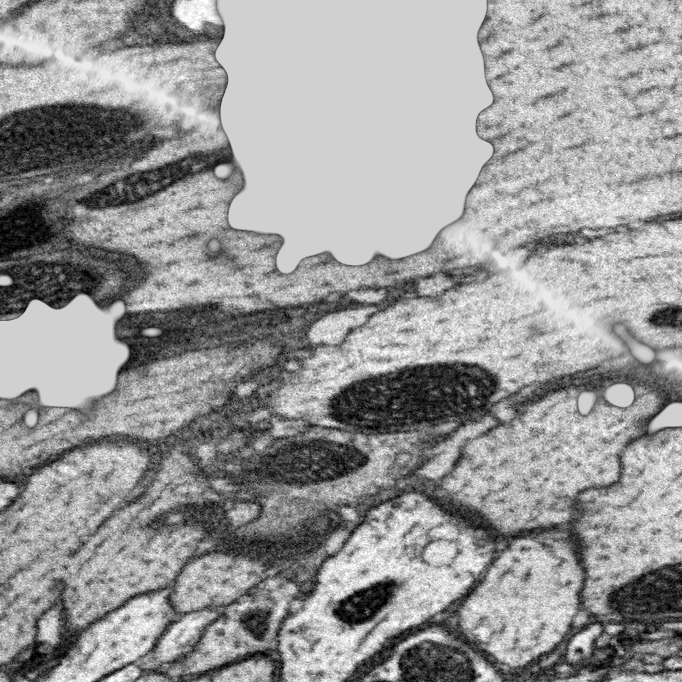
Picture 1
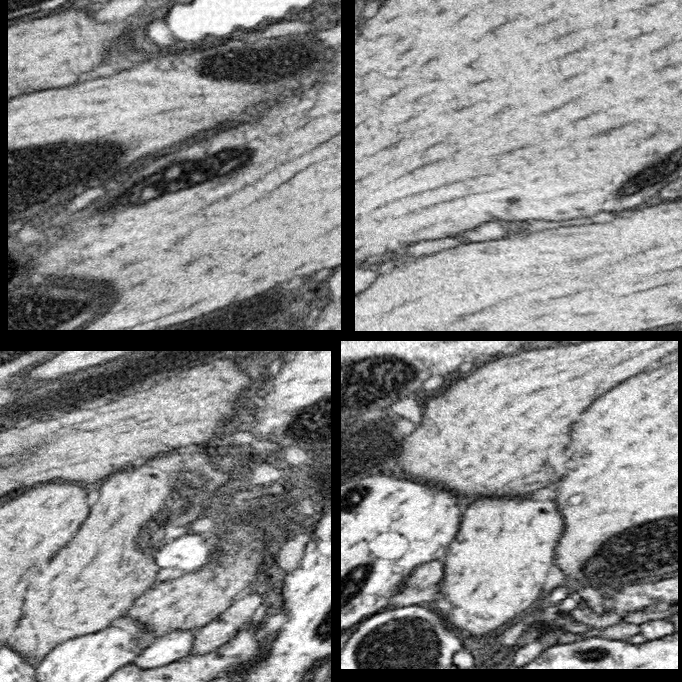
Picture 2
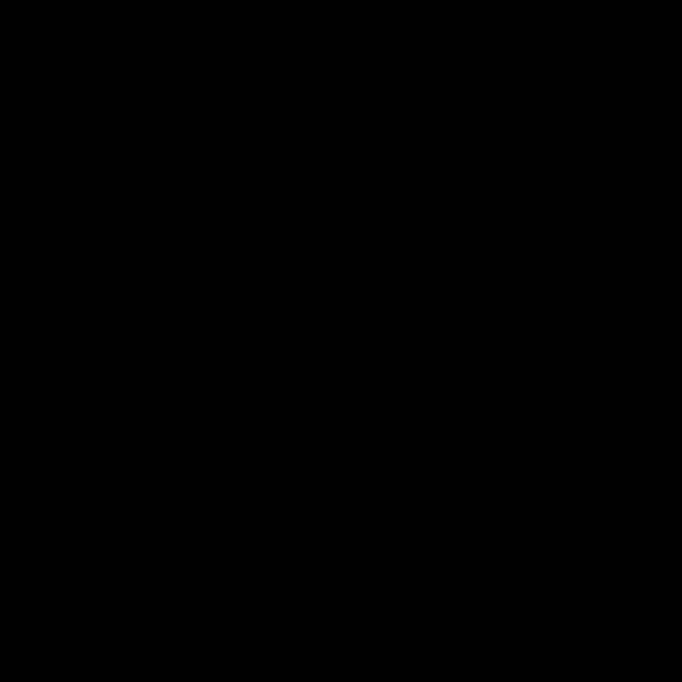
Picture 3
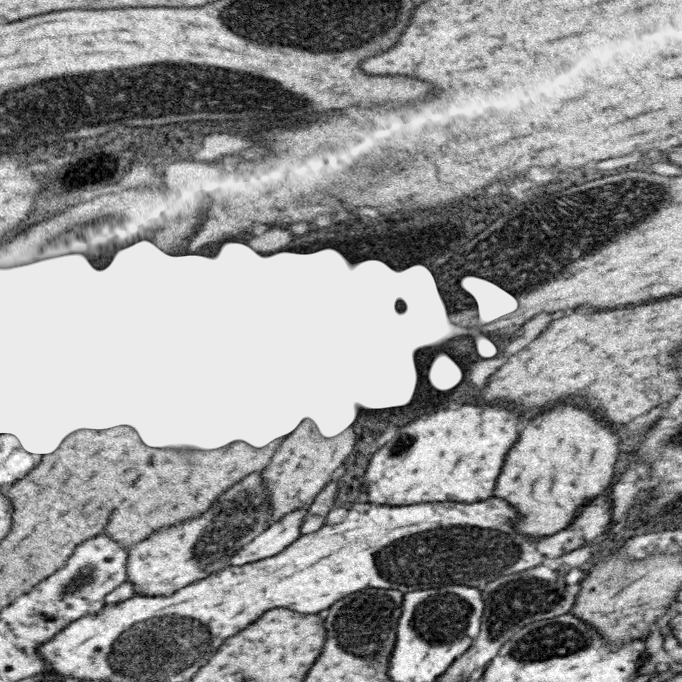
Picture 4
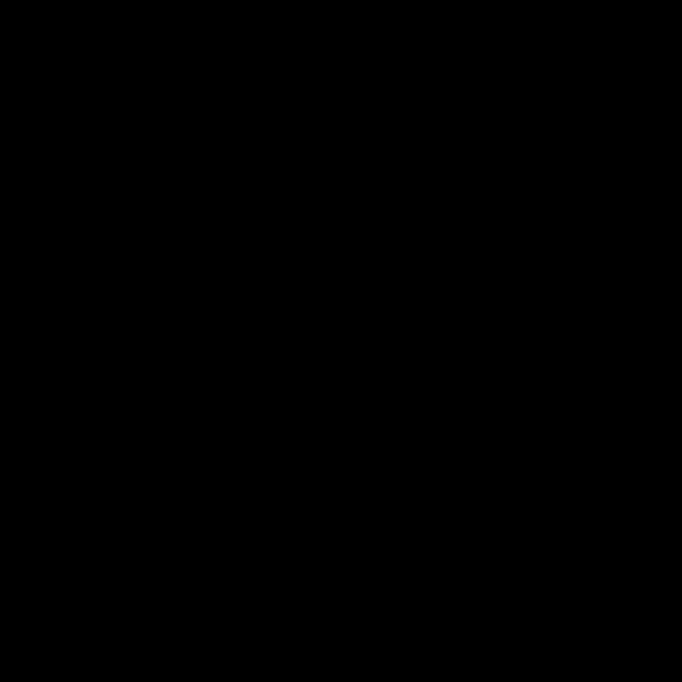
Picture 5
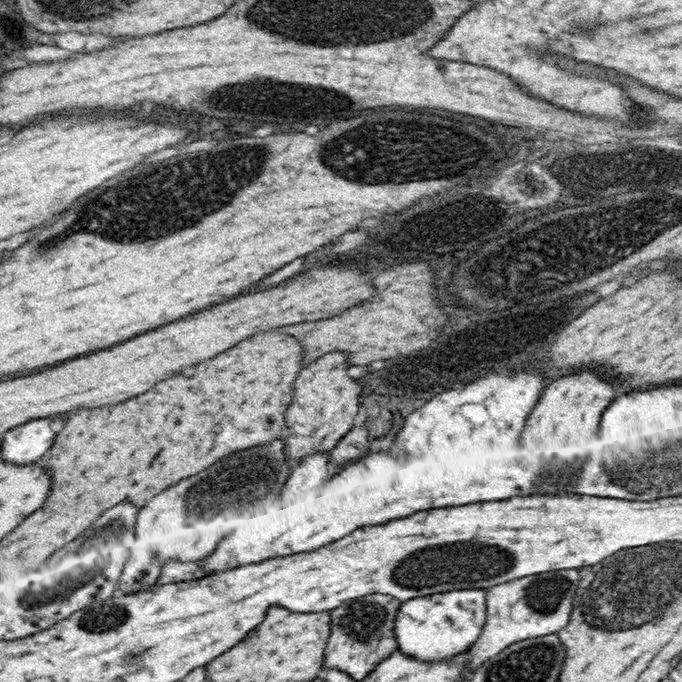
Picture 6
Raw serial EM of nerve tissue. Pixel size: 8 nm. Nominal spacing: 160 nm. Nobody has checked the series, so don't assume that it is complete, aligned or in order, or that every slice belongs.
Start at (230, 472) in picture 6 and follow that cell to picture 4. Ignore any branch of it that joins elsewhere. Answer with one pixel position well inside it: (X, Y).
(184, 553)

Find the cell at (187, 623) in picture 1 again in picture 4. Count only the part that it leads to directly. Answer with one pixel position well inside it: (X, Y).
(279, 535)

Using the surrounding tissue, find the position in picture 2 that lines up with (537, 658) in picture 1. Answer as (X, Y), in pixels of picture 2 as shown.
(499, 636)

